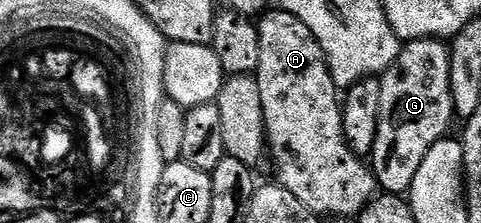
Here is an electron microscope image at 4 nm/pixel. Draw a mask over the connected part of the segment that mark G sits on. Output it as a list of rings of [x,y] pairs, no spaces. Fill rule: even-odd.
[[[413,39],[404,42],[395,58],[395,64],[384,71],[381,85],[381,109],[377,121],[377,141],[369,156],[369,166],[375,173],[375,182],[386,194],[406,196],[413,185],[413,177],[417,177],[417,169],[421,169],[421,161],[425,161],[425,153],[437,145],[437,141],[448,134],[451,119],[455,115],[455,106],[449,85],[449,61],[451,53],[446,42],[437,39]]]

